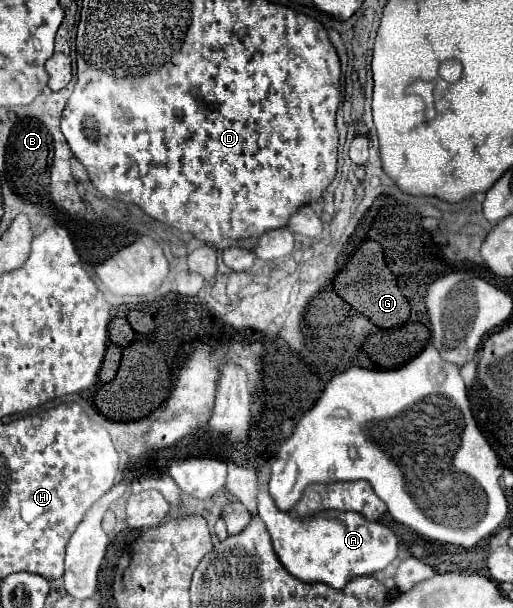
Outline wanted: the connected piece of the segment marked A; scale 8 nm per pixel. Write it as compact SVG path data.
M268 488L258 489L258 515L266 523L274 551L286 571L306 583L326 583L342 589L352 577L382 571L398 555L396 535L378 521L368 521L354 511L320 511L312 517L292 517L278 511Z

